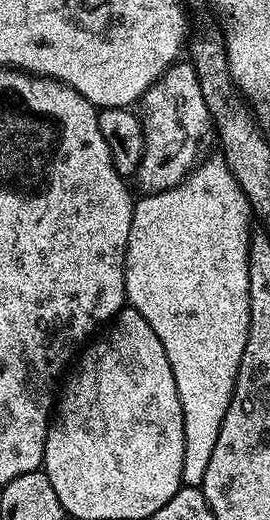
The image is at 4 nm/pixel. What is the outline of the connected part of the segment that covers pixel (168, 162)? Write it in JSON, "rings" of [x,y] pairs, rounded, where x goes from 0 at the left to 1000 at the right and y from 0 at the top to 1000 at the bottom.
{"rings":[[[663,113],[626,125],[548,167],[519,196],[530,244],[530,302],[507,325],[507,369],[537,375],[622,367],[670,352],[737,315],[733,292],[796,269],[793,237],[741,175],[741,152],[700,115]]]}

